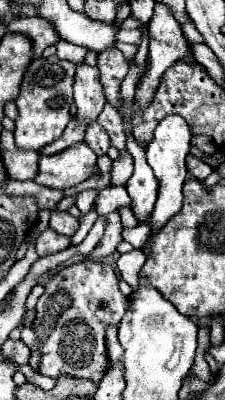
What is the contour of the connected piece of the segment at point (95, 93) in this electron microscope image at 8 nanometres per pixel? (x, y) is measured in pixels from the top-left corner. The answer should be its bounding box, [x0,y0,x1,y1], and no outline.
[73,63,105,125]

